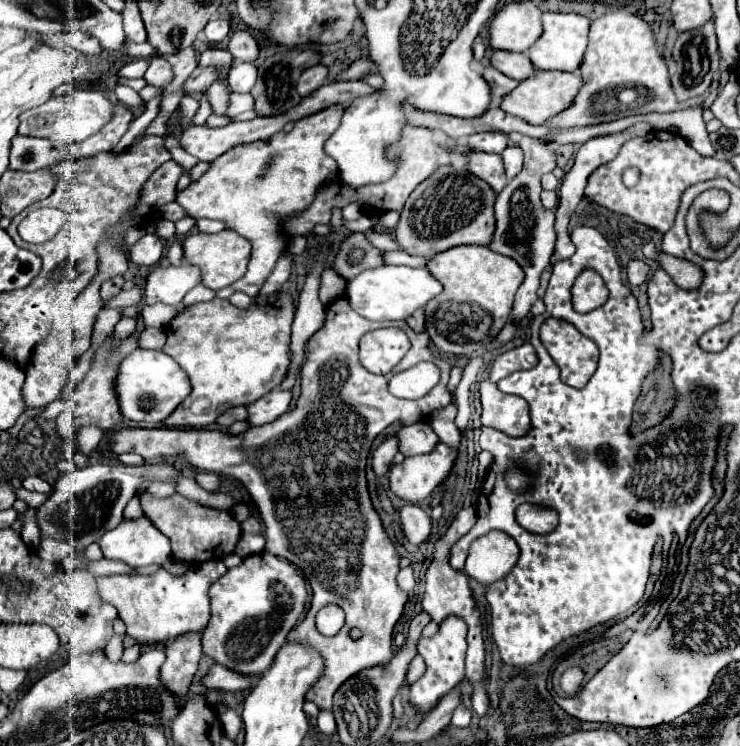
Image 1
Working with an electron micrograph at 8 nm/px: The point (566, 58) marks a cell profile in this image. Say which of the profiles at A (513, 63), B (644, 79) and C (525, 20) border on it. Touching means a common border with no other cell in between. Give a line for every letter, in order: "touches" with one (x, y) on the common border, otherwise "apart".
A: touches (531, 61)
B: touches (586, 45)
C: touches (541, 31)

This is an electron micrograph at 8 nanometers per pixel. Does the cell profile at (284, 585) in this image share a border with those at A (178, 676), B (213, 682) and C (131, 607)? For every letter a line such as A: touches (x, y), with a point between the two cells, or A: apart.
A: touches (201, 643)
B: touches (237, 671)
C: touches (208, 598)

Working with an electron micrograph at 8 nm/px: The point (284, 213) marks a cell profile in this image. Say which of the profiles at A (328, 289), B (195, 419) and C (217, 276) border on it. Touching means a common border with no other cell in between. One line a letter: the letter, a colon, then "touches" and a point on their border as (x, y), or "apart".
A: apart
B: touches (221, 298)
C: touches (248, 260)

